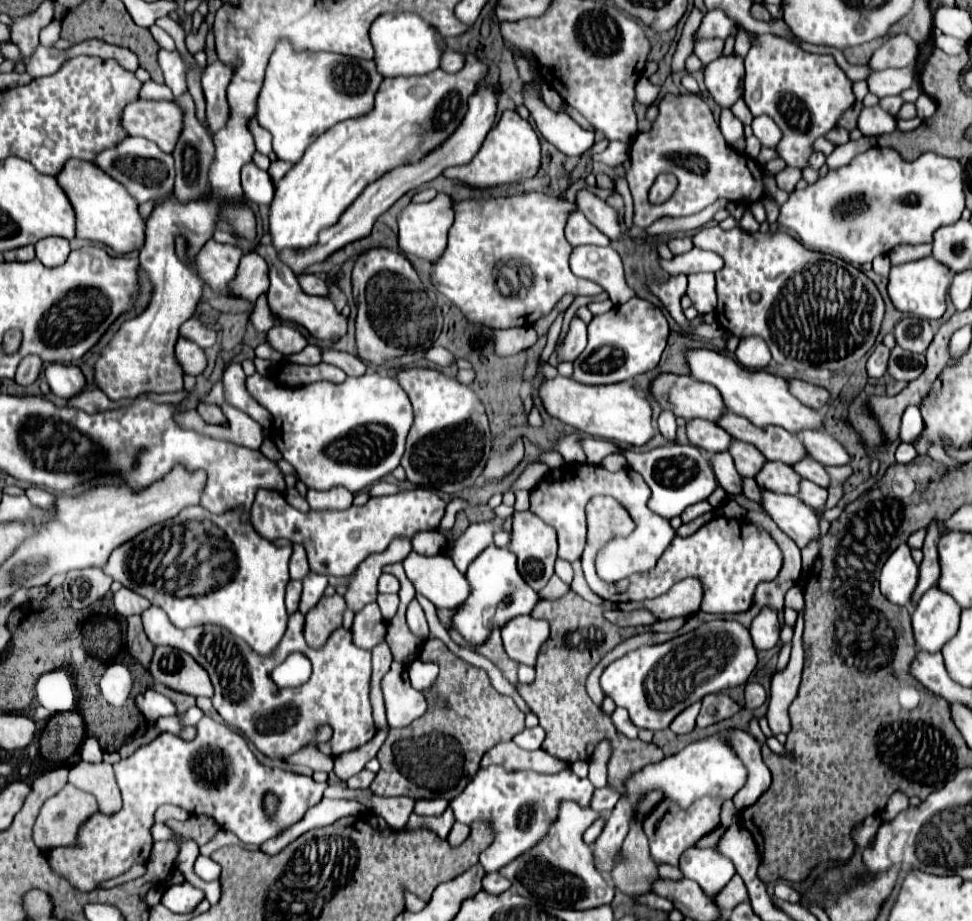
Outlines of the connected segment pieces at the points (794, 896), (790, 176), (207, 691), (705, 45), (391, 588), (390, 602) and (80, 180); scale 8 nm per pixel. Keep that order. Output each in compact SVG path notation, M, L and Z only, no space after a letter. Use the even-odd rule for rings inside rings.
M775 885L775 895L779 899L791 901L791 903L799 903L799 893L791 885Z
M785 167L781 173L775 175L775 181L777 181L777 187L791 193L797 185L797 181L801 179L801 169L795 169L795 167Z
M157 647L149 673L157 683L167 685L169 689L193 697L213 697L213 685L207 671L185 651Z
M699 39L695 43L695 55L703 61L703 65L707 65L721 56L724 44L722 39Z
M383 573L379 579L379 593L397 593L399 591L399 581L393 575Z
M379 595L377 605L381 607L381 615L385 621L391 621L399 607L399 595Z
M67 161L67 165L63 167L63 171L57 175L57 181L61 185L61 189L67 193L75 215L77 215L77 239L87 239L87 241L99 241L107 247L111 247L117 255L129 255L131 251L141 251L145 245L145 219L139 213L139 203L135 197L129 195L129 191L113 181L107 173L103 173L99 167L95 167L93 163L87 161Z

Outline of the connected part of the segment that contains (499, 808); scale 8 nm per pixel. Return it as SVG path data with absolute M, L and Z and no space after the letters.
M489 765L477 771L473 781L469 781L465 791L455 797L449 807L453 809L455 821L465 825L477 819L493 821L493 827L497 829L495 839L479 857L485 873L493 873L543 841L545 833L549 833L549 825L557 819L561 801L577 801L581 807L591 807L593 791L593 783L577 777L571 769L565 769L559 775L541 775L533 771L505 771L501 765Z

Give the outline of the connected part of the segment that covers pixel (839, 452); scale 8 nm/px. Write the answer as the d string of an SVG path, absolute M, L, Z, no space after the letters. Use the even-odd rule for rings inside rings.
M803 431L803 433L799 433L799 437L803 437L803 445L805 445L809 457L813 457L815 461L819 461L825 467L841 467L851 461L845 447L837 439L833 439L829 433Z

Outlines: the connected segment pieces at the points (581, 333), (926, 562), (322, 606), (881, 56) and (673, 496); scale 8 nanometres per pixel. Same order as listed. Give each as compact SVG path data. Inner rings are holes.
M575 317L571 321L569 335L565 337L565 343L563 343L561 351L559 351L559 359L573 363L583 353L585 345L587 345L587 325L579 317Z
M933 521L929 527L927 527L927 537L925 537L925 545L923 545L923 563L921 563L921 575L919 575L919 585L913 593L913 605L921 599L921 595L925 591L929 591L931 587L937 585L939 581L939 555L937 555L937 539L939 539L939 533L937 533L937 521Z
M337 593L333 597L321 597L321 601L305 617L305 641L309 647L321 647L327 637L341 627L345 607L345 599Z
M897 35L897 37L889 37L883 43L883 47L879 47L873 53L869 67L871 67L871 71L911 67L911 65L915 65L917 55L919 55L917 43L907 35Z
M675 443L675 445L651 449L647 453L625 451L623 455L627 457L627 463L631 465L631 469L635 469L653 491L651 499L649 499L649 509L665 519L679 517L689 505L705 501L717 489L717 479L715 479L713 467L695 445L677 445Z

